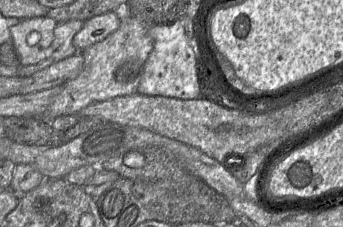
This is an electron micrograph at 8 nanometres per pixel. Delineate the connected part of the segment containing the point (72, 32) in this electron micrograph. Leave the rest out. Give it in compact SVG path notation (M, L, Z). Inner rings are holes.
M81 20L57 23L54 30L54 40L49 47L49 56L38 64L21 66L16 76L30 77L53 63L74 55L77 50L73 44L73 38L83 27L83 24L84 22Z

